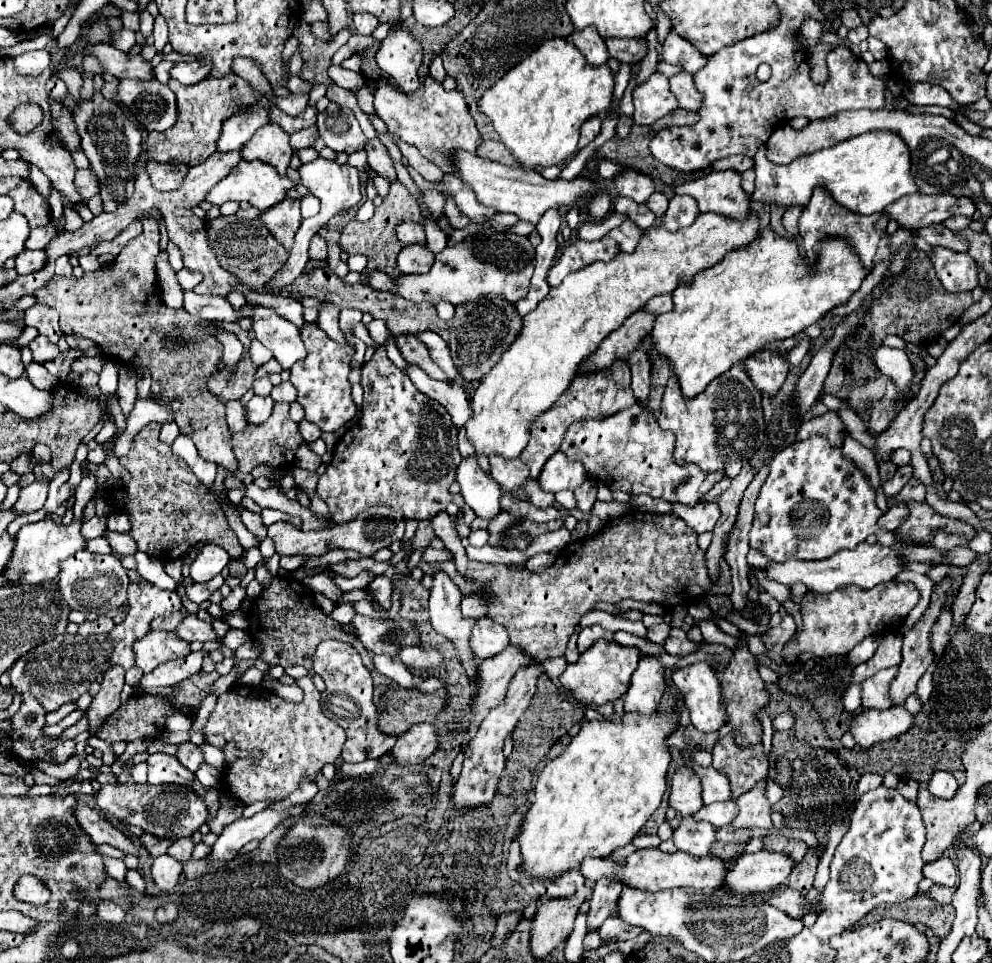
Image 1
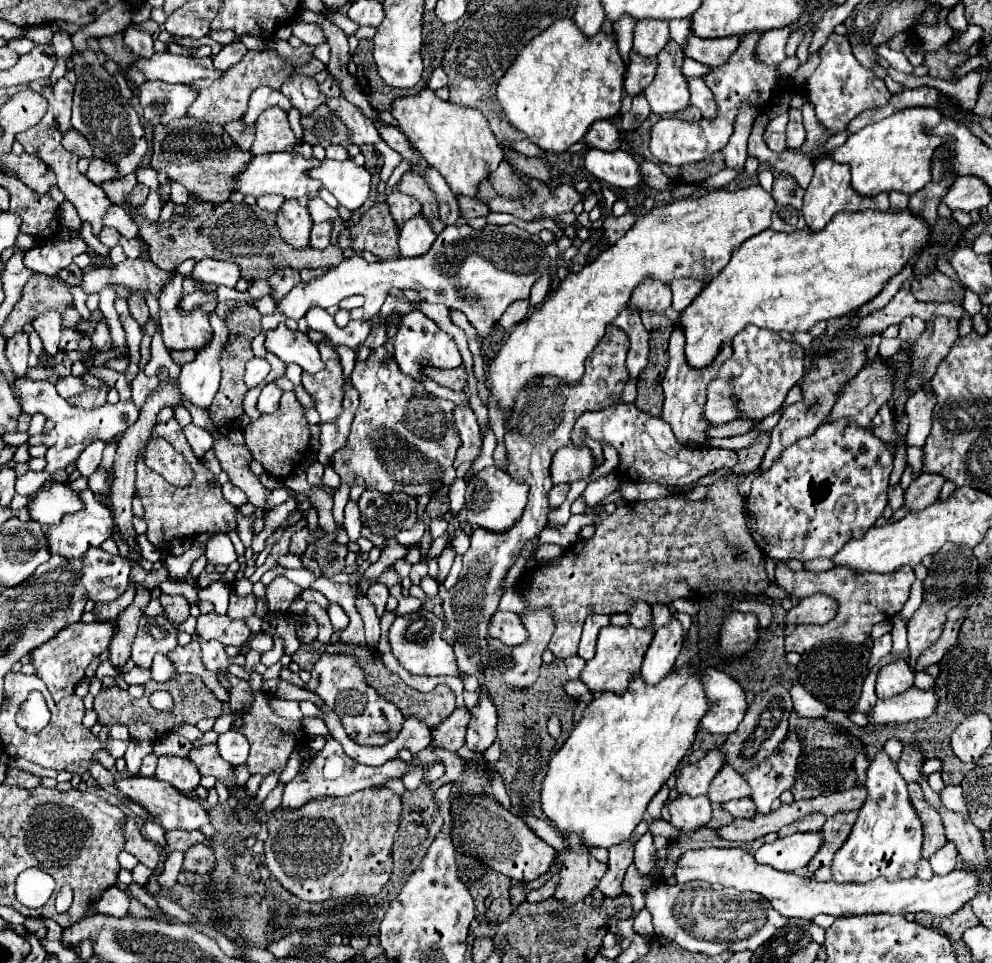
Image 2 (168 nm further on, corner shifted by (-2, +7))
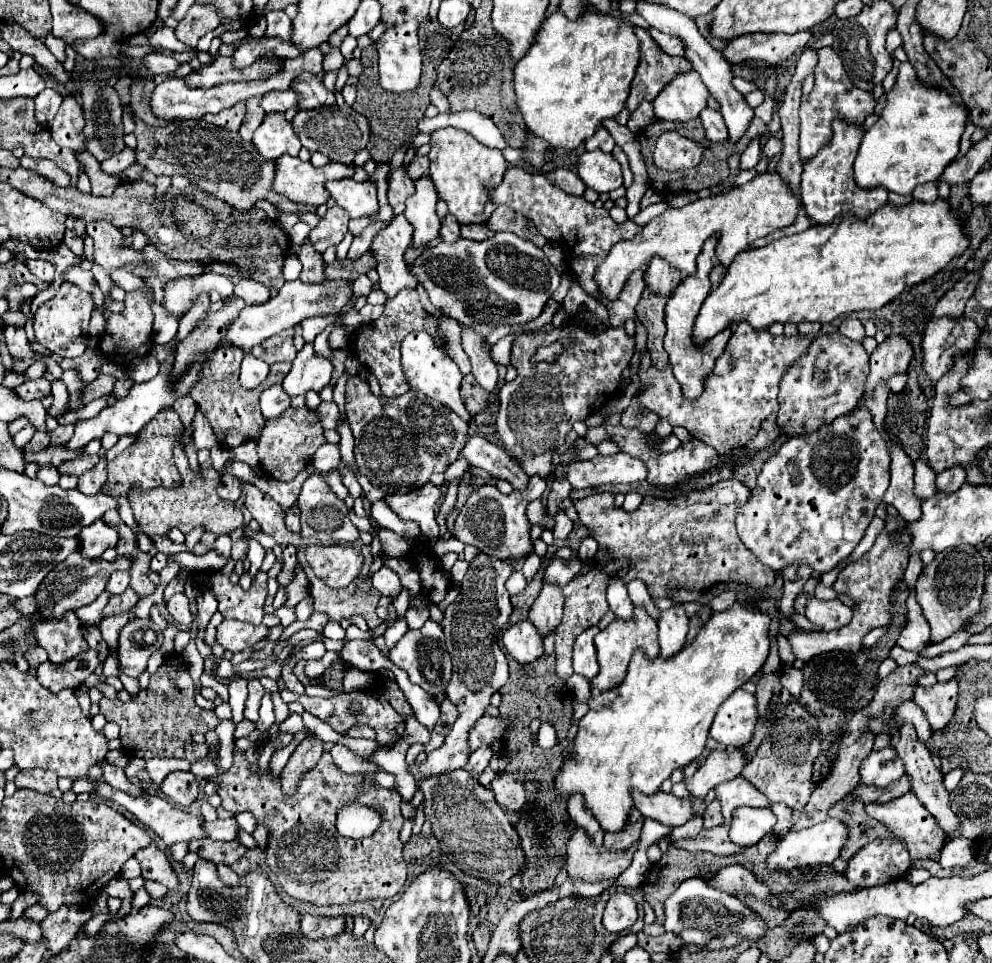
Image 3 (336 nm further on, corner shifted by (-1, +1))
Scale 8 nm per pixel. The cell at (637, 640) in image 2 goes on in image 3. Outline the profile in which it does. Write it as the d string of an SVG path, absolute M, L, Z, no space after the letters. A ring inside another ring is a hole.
M639 609L639 617L631 621L613 621L607 629L603 629L595 637L597 647L597 659L599 659L599 673L597 679L591 681L591 691L607 691L623 683L627 675L627 665L635 651L643 651L649 659L655 659L659 655L659 643L657 643L657 621L645 613L645 609Z

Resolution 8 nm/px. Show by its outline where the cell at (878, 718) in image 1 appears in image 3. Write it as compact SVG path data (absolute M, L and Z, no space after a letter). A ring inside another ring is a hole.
M951 679L947 683L935 683L933 687L917 687L913 701L921 711L925 711L933 731L943 729L955 711L957 681Z

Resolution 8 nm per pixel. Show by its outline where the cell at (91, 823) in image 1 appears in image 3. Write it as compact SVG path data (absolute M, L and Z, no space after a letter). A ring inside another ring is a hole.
M151 843L151 847L143 847L143 851L137 851L135 859L141 865L141 877L143 879L159 881L159 883L167 885L169 889L177 887L177 875L169 865L167 853L161 851L159 847L155 847Z

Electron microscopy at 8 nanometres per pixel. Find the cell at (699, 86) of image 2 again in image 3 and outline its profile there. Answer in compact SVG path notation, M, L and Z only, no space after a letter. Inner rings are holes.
M705 107L699 115L703 127L705 127L705 135L711 143L719 143L719 141L727 141L727 127L725 127L725 121L721 117L719 111L711 109L711 107Z

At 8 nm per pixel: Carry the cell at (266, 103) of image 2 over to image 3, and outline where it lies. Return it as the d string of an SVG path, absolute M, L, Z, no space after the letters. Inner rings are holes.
M287 89L287 91L271 91L271 93L263 95L263 99L261 99L261 107L263 107L265 113L271 113L271 111L285 113L287 109L291 109L295 105L297 105L297 95L291 89Z

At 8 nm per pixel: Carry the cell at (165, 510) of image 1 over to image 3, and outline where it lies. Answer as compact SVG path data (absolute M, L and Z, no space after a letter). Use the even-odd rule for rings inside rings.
M175 443L173 447L175 463L181 467L181 477L183 477L183 487L169 491L169 489L155 489L155 491L135 491L131 487L127 499L131 503L131 509L135 513L135 521L141 525L143 533L153 537L153 535L167 535L169 529L177 527L181 533L191 533L195 527L205 527L205 531L211 531L215 535L229 535L243 523L241 509L235 507L231 501L223 501L217 495L217 471L203 469L199 473L193 473L189 467L183 443ZM215 477L215 479L213 479Z

